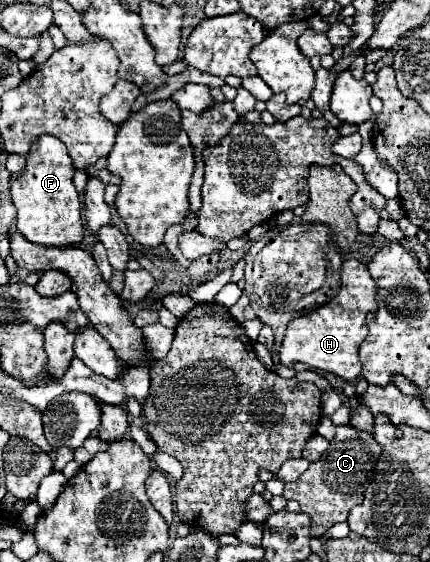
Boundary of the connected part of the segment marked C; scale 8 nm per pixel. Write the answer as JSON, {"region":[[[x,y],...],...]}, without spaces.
{"region":[[[350,424],[336,426],[336,436],[330,440],[330,446],[322,454],[322,458],[318,462],[312,462],[296,482],[284,486],[284,498],[296,500],[302,512],[312,518],[312,536],[322,536],[334,524],[344,522],[352,506],[364,500],[364,490],[374,474],[382,450],[384,446],[380,446],[370,432],[358,430]]]}

